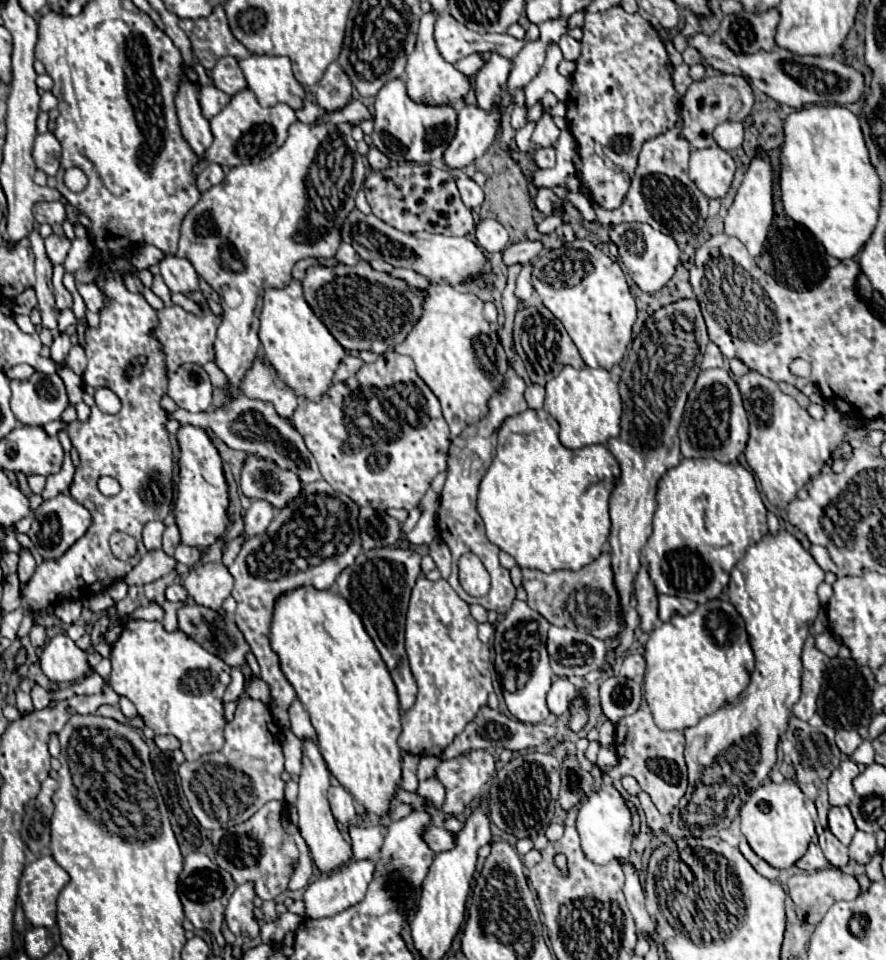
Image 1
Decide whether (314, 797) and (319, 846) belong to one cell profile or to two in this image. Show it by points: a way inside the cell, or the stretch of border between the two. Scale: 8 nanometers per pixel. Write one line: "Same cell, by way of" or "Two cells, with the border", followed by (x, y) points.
Same cell, by way of (312, 822)

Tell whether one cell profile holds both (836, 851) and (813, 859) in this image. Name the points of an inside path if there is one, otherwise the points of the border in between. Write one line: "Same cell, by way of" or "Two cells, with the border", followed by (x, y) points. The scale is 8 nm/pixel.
Two cells, with the border (817, 841), (820, 845), (820, 848), (822, 849), (822, 852), (824, 853), (824, 856), (828, 859), (828, 862), (831, 864), (831, 867)

